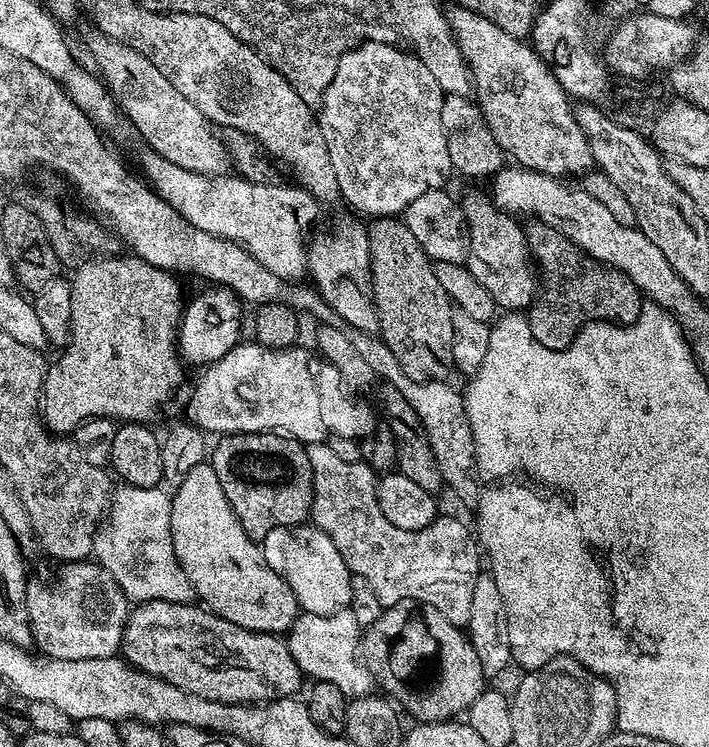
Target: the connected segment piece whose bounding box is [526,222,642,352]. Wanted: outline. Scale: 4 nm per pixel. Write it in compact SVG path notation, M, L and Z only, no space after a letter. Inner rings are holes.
M529 223L526 233L528 249L538 265L538 295L526 309L530 330L537 334L554 332L552 347L562 351L572 345L576 333L585 324L606 320L613 324L635 324L642 311L642 293L626 274L585 256L577 244L570 242L549 224Z

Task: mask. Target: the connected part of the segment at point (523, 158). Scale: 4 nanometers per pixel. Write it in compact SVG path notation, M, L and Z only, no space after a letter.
M453 8L452 33L472 71L474 98L505 157L513 156L519 167L557 178L589 171L594 164L590 142L578 126L573 101L531 43L506 34L482 14Z

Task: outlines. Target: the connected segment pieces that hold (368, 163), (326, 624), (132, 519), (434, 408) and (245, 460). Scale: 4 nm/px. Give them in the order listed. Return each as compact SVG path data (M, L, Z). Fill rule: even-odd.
M367 40L355 46L339 59L334 78L326 86L324 97L318 108L322 138L326 142L326 150L330 154L330 162L334 166L334 178L338 178L339 195L342 200L344 196L345 202L350 207L365 212L365 214L360 214L368 218L395 217L397 214L403 213L404 209L410 206L410 202L414 202L414 198L422 198L422 194L443 189L447 185L444 183L447 182L448 176L453 175L450 150L446 150L446 134L442 130L442 102L446 94L441 90L438 82L435 81L434 74L427 69L426 64L418 59L414 52L406 52L386 43L386 40Z
M345 610L333 616L304 612L288 629L286 643L305 677L312 676L313 681L334 682L334 686L349 698L373 695L374 677L362 659L362 625L352 611Z
M124 484L117 487L112 494L112 502L108 506L108 514L100 531L96 533L96 541L92 547L95 563L102 565L109 574L114 578L114 582L118 582L120 589L124 591L125 596L132 602L143 602L146 600L161 600L162 602L178 602L179 604L193 603L194 593L192 591L192 583L186 578L186 574L182 570L182 566L178 562L178 558L174 552L174 542L172 541L172 496L164 493L163 487L155 488L139 488L133 484Z
M348 328L347 334L355 349L362 354L371 369L376 372L381 381L393 384L398 390L402 390L402 398L414 406L414 414L422 422L422 426L428 435L430 448L434 450L434 458L438 462L438 470L442 474L447 491L452 491L462 503L475 506L480 501L480 482L474 478L476 467L476 455L474 454L474 434L470 430L470 422L466 418L464 409L464 397L459 391L451 388L451 383L435 380L434 382L414 382L402 374L394 354L383 340L375 335L359 332L357 328Z
M233 432L224 434L219 437L220 440L210 452L210 463L214 471L218 474L218 482L222 482L222 490L226 494L226 498L230 502L230 506L234 510L234 514L238 518L238 522L242 522L242 530L246 530L246 534L251 540L263 542L266 534L270 534L270 530L274 530L278 526L290 526L291 524L302 524L309 519L312 511L312 499L314 498L314 474L310 466L310 458L308 457L308 449L295 438L280 435L279 432Z

